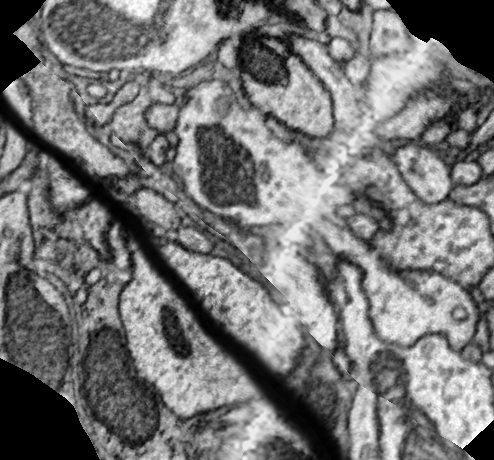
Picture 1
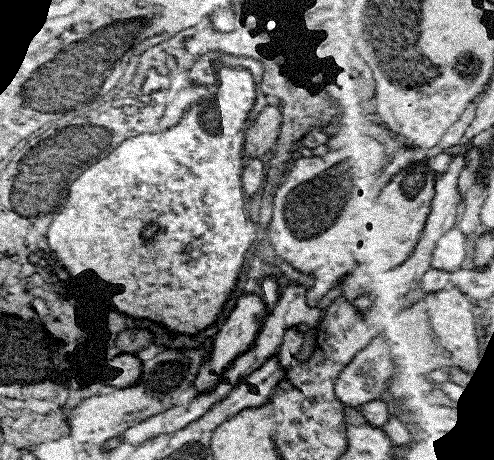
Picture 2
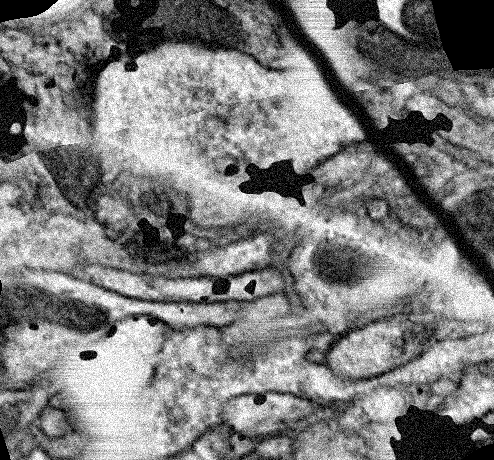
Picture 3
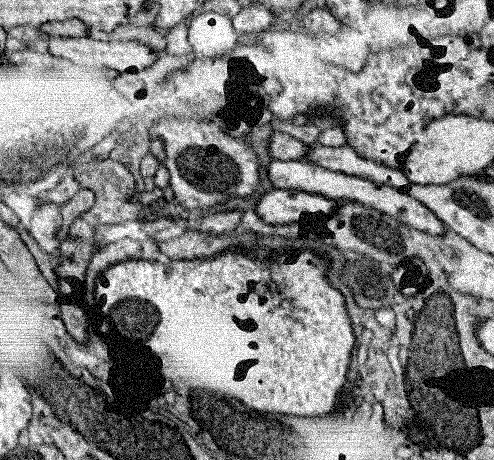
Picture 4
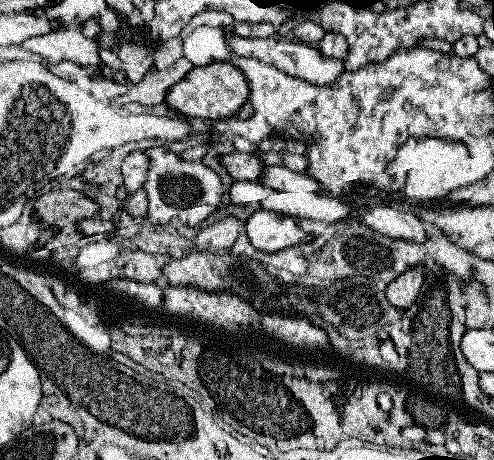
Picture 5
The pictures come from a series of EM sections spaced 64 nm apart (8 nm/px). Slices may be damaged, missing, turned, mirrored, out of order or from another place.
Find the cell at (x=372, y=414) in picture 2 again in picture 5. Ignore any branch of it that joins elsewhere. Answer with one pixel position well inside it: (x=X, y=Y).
(x=332, y=46)

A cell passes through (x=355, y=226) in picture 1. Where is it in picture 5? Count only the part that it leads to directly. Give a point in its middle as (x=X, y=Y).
(x=294, y=163)

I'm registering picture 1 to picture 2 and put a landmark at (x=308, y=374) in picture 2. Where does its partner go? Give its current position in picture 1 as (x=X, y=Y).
(x=396, y=218)

